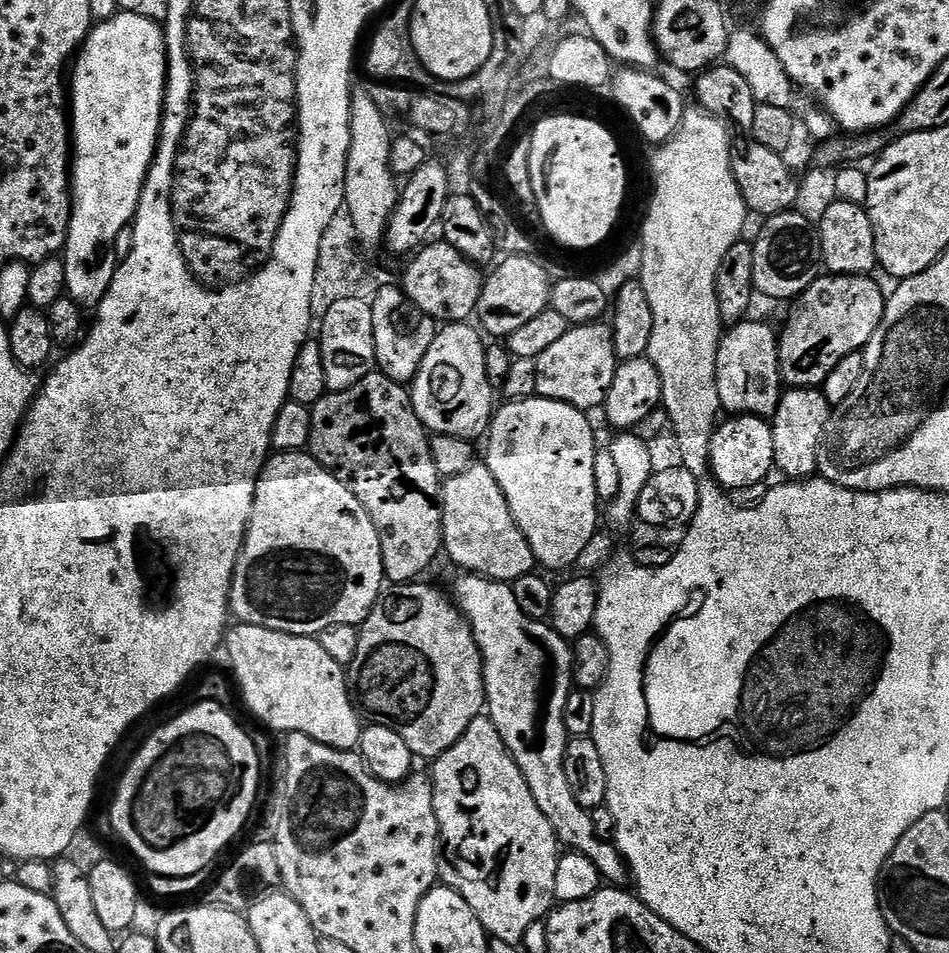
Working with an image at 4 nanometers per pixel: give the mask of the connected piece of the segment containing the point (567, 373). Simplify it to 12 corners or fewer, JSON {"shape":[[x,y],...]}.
{"shape":[[569,327],[536,359],[536,395],[599,409],[614,382],[612,329]]}

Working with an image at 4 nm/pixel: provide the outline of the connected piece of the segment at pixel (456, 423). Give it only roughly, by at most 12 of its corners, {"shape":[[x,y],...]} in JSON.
{"shape":[[437,331],[410,381],[429,433],[476,442],[492,423],[485,341]]}

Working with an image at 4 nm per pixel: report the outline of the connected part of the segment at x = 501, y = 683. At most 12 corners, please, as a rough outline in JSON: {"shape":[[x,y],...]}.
{"shape":[[513,585],[450,588],[486,712],[565,849],[629,879],[566,778],[572,645]]}

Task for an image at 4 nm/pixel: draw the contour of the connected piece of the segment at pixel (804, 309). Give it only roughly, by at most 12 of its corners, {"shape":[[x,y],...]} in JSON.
{"shape":[[821,275],[779,333],[780,379],[820,388],[863,350],[886,292]]}

